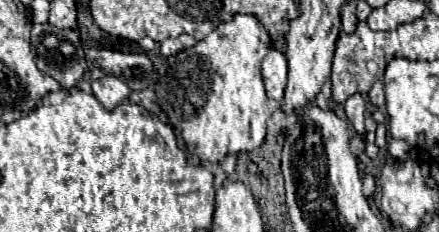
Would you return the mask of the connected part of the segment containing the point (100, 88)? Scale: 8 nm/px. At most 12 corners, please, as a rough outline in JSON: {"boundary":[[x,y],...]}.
{"boundary":[[109,74],[93,80],[95,98],[113,110],[131,92],[125,82]]}

